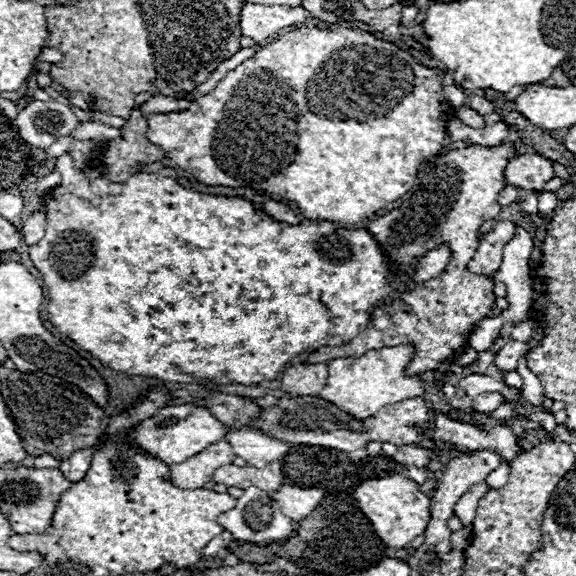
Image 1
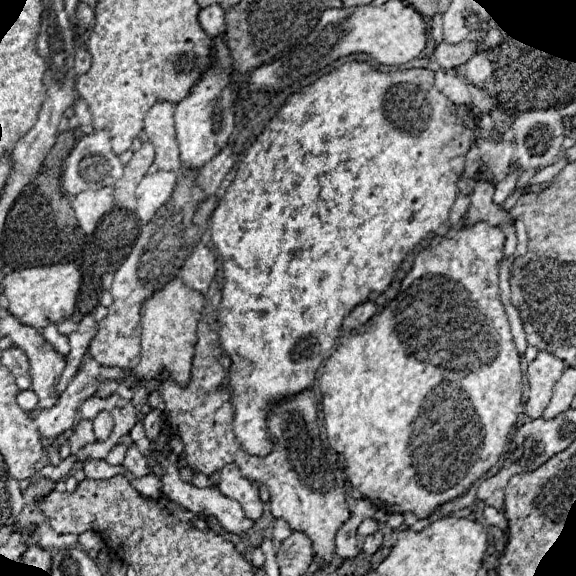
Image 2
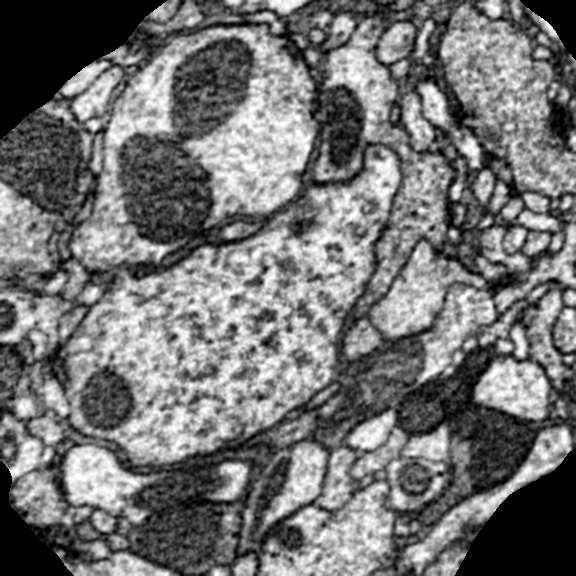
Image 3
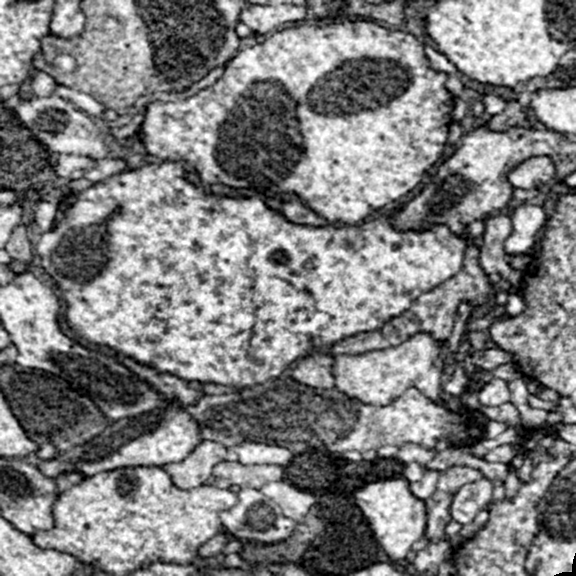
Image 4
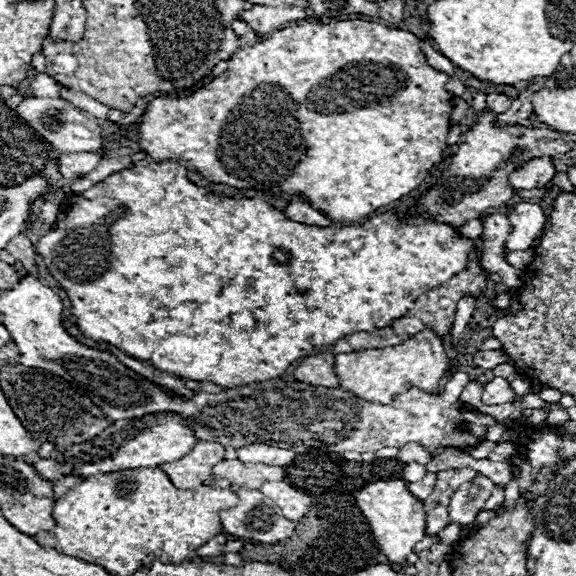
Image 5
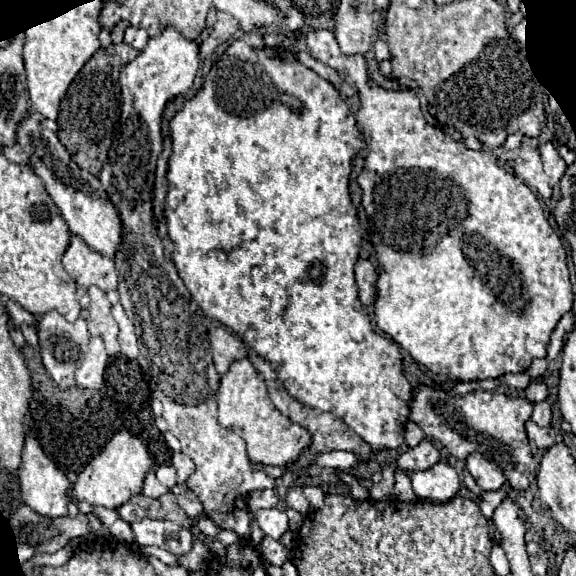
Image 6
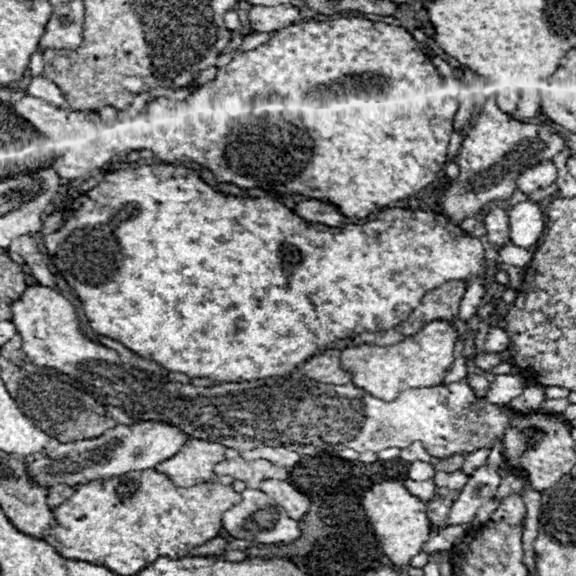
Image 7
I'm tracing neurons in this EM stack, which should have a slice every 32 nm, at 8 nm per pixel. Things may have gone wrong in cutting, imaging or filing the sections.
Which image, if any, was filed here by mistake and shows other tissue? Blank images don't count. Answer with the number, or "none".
none

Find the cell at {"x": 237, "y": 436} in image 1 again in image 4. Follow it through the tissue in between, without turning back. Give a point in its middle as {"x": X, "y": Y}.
{"x": 248, "y": 454}

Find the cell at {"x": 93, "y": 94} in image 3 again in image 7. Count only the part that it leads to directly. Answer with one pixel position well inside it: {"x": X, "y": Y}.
{"x": 265, "y": 19}

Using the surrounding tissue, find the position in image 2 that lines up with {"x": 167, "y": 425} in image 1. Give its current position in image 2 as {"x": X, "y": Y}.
{"x": 213, "y": 121}

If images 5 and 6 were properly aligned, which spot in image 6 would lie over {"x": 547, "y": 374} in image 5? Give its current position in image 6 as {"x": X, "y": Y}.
{"x": 307, "y": 560}

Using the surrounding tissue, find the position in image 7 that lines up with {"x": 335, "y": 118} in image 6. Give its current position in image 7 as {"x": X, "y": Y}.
{"x": 152, "y": 180}

